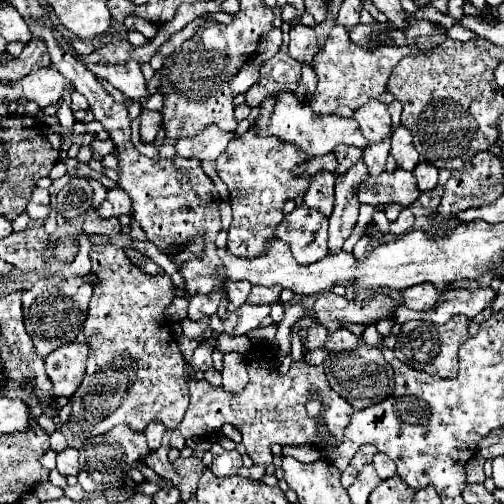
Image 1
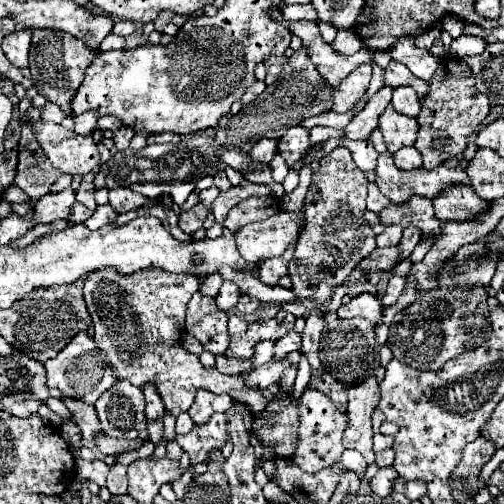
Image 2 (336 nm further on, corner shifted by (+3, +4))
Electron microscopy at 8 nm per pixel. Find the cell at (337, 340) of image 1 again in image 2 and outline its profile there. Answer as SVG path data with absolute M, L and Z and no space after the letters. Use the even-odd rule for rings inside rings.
M291 330L287 336L283 336L283 338L279 338L277 340L277 344L275 344L275 360L279 360L279 358L285 358L289 352L293 352L293 350L299 350L301 348L301 336L299 336L299 332L295 332L295 330Z

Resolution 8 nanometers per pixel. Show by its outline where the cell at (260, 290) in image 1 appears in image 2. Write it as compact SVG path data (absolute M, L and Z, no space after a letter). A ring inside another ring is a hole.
M291 246L291 248L287 248L285 254L281 254L277 258L271 258L271 260L265 260L259 266L259 280L267 286L275 286L279 282L279 278L287 274L287 264L293 258L293 250L295 248Z

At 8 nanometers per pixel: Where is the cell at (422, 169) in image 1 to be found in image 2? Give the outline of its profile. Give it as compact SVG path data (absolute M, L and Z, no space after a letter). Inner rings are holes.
M455 184L455 188L447 188L447 192L443 192L443 196L435 196L433 200L433 208L435 208L435 216L439 216L439 220L469 220L479 216L483 210L487 210L489 202L481 200L471 186L463 188L459 184Z

